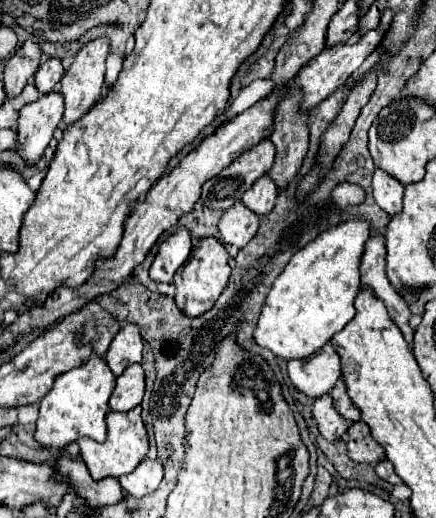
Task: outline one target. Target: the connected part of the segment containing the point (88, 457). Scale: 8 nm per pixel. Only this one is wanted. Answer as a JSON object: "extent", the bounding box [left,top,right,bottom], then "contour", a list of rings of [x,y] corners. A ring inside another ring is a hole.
{"extent":[78,406,150,480],"contour":[[[136,406],[130,412],[110,412],[106,416],[106,424],[108,424],[108,438],[104,444],[100,444],[92,438],[78,440],[80,456],[84,458],[84,462],[90,470],[90,476],[94,480],[102,480],[108,476],[120,478],[124,474],[130,474],[148,456],[148,450],[150,450],[148,432],[142,422],[142,406]]]}

